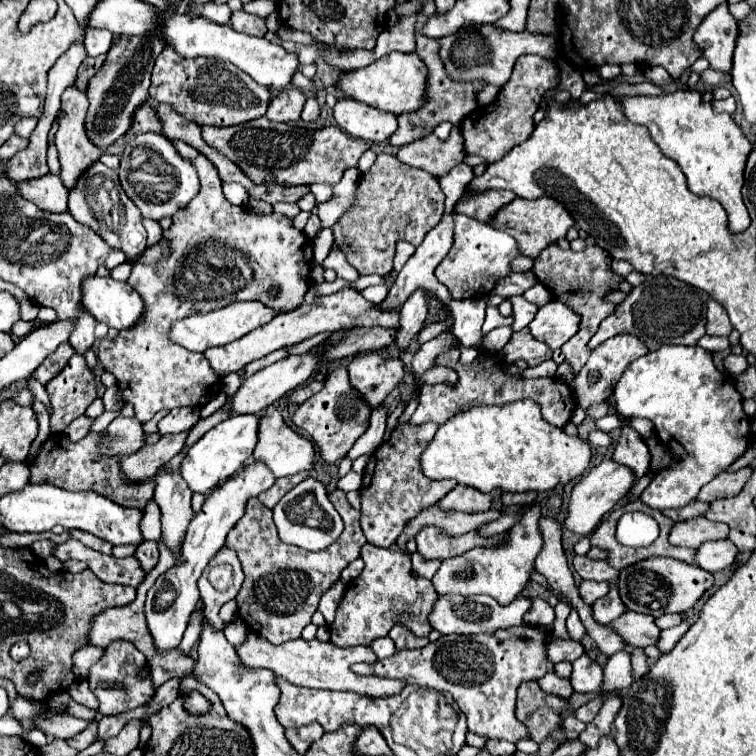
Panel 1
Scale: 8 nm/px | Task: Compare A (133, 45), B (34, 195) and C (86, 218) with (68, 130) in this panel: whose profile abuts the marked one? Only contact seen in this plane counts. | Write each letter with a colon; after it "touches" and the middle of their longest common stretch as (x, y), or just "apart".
A: touches (85, 127)
B: touches (63, 183)
C: touches (84, 172)

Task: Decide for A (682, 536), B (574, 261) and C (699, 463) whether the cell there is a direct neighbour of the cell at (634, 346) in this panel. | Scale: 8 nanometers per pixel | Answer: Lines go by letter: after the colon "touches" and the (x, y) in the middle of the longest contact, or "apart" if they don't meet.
A: apart
B: touches (585, 363)
C: touches (624, 371)

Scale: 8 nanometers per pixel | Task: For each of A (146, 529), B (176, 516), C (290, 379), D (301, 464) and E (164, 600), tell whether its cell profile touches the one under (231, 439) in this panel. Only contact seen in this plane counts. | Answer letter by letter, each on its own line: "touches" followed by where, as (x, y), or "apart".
A: apart
B: touches (185, 482)
C: touches (244, 413)
D: touches (257, 436)
E: touches (229, 477)

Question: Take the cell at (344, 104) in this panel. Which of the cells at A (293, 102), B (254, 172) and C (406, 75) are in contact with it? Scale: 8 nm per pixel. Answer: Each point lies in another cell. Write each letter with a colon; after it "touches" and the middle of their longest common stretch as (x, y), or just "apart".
A: apart
B: touches (354, 137)
C: touches (369, 105)

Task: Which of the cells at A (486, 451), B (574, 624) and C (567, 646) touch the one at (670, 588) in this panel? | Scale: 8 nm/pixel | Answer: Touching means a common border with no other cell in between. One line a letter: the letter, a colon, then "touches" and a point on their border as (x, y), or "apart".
A: apart
B: apart
C: apart

